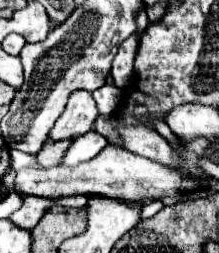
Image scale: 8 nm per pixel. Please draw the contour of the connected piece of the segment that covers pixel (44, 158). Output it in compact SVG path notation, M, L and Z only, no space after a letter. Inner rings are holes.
M69 138L69 140L47 142L47 146L43 146L43 150L37 154L39 166L41 166L41 168L53 168L53 166L59 166L69 146L71 146L71 138Z

